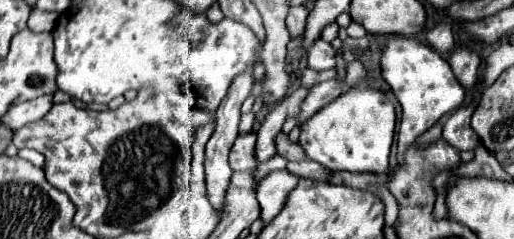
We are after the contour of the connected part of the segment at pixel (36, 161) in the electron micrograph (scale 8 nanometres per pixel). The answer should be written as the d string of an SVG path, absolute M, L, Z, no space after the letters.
M23 148L20 149L18 152L18 156L21 158L27 158L29 162L31 162L33 165L43 168L45 163L45 157L41 156L43 154L33 151L33 149L29 148Z

